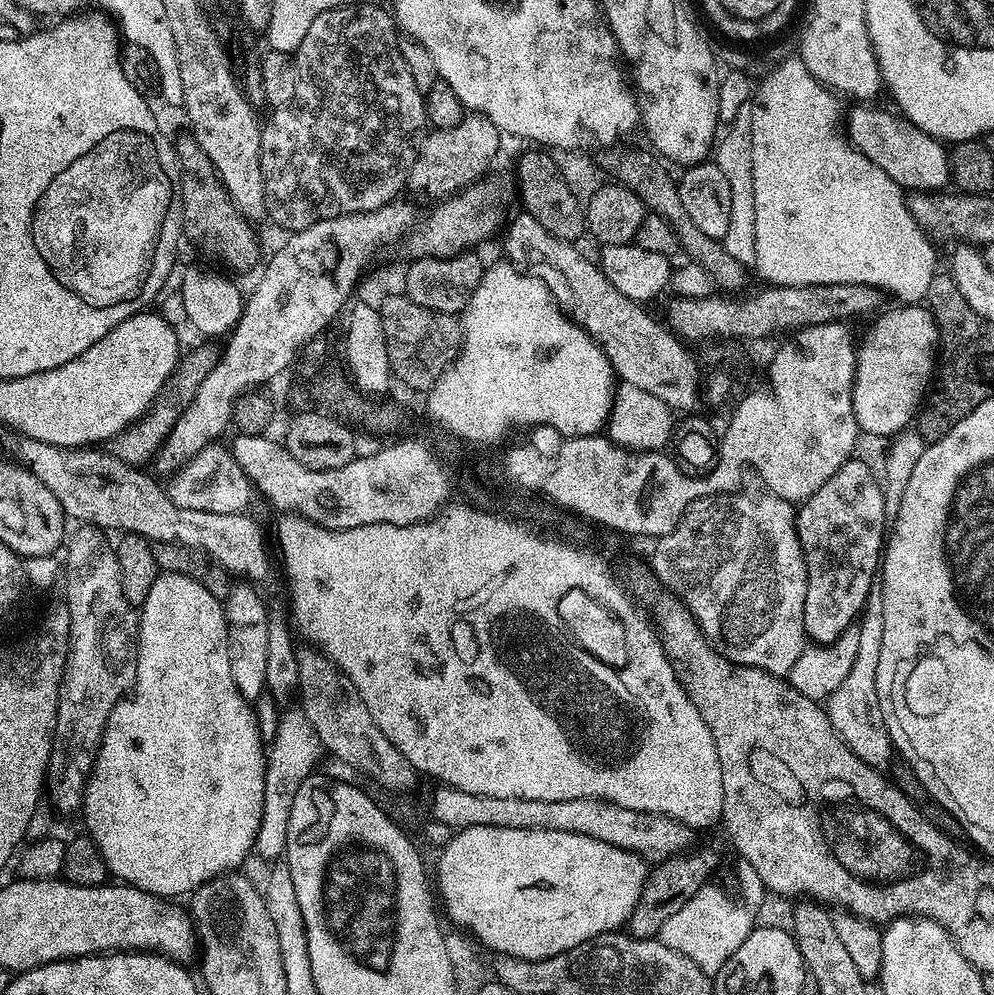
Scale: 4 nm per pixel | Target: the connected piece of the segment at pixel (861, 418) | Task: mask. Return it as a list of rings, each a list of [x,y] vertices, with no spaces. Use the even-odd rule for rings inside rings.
[[[896,307],[900,308],[892,308],[889,312],[881,311],[864,340],[862,336],[859,341],[852,391],[854,414],[861,433],[868,435],[869,432],[872,436],[888,436],[887,438],[895,437],[907,429],[919,413],[922,401],[929,391],[928,379],[931,376],[933,379],[934,376],[934,361],[940,343],[940,329],[936,327],[936,319],[927,307]]]

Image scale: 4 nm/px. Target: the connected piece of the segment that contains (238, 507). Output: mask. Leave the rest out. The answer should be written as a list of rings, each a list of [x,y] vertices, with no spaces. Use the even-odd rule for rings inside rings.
[[[220,442],[205,446],[200,453],[194,454],[180,466],[166,484],[168,497],[174,506],[182,506],[186,510],[206,510],[210,514],[234,514],[245,511],[254,497],[252,483],[238,466],[227,447]]]

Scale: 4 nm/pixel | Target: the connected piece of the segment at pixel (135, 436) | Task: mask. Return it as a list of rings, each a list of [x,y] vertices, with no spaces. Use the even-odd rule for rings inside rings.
[[[198,348],[190,353],[187,351],[172,373],[168,387],[156,397],[149,412],[109,441],[108,448],[111,454],[132,467],[144,466],[147,461],[149,463],[165,442],[180,415],[194,398],[204,378],[213,370],[217,359],[217,351],[214,352],[210,348]]]

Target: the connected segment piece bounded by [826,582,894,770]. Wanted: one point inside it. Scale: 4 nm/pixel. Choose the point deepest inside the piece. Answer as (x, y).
(854, 710)

